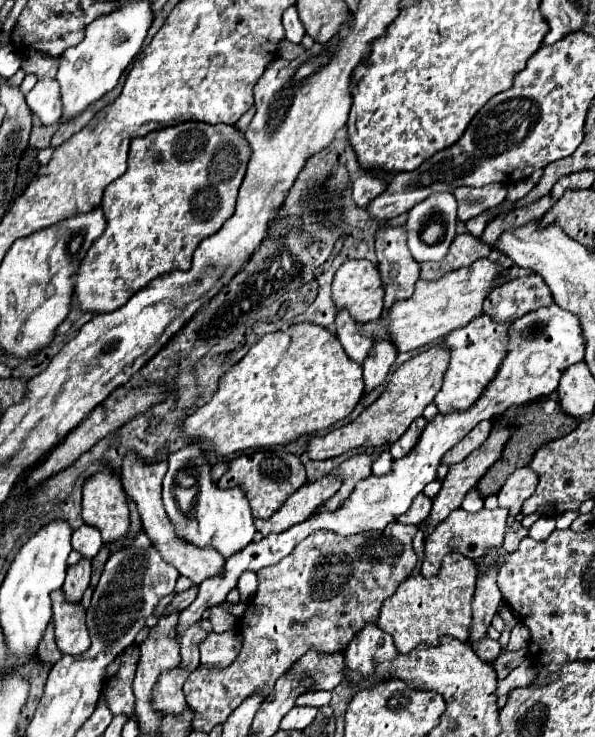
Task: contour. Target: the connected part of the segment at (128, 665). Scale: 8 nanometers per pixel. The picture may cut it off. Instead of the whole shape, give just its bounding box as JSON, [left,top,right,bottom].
[103,653,137,717]

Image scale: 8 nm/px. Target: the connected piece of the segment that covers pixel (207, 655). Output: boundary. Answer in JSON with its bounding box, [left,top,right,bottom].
[199,631,241,667]

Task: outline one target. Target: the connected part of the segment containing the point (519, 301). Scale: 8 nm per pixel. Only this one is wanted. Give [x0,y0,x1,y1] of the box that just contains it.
[483,273,553,323]

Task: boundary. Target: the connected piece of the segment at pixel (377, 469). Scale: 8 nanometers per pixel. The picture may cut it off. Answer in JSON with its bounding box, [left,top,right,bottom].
[373,451,393,475]

